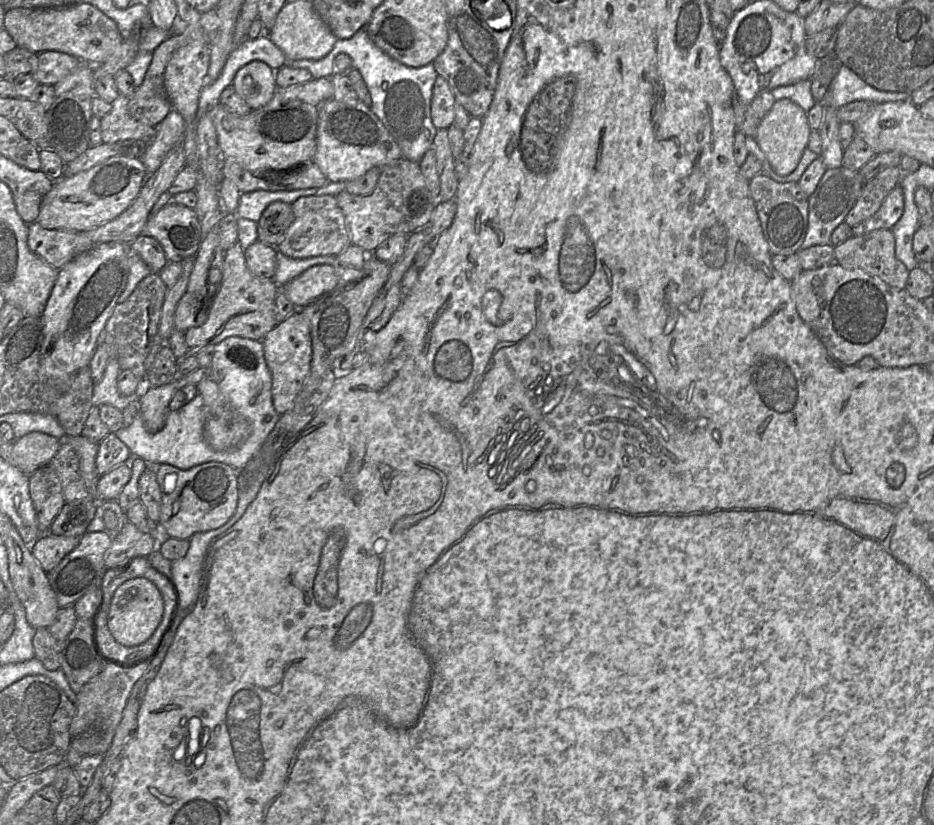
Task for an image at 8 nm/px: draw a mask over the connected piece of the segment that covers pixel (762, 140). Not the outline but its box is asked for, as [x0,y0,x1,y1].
[756,98,812,176]

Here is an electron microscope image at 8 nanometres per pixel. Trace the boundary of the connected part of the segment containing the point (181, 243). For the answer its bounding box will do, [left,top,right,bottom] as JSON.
[141,201,202,262]

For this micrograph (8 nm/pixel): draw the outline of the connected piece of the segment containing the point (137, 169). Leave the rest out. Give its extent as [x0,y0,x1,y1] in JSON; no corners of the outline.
[36,156,147,231]

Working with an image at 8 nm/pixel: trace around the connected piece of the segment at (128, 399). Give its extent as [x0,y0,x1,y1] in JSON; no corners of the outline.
[92,355,140,411]

